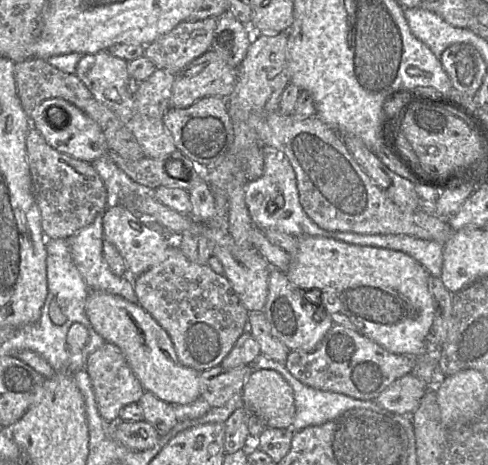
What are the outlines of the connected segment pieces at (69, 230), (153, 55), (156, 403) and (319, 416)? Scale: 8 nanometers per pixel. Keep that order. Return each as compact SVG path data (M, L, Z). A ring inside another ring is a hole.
M33 126L26 138L26 151L41 226L47 239L67 239L92 223L97 215L104 213L110 204L109 196L92 163L57 151Z
M218 18L184 21L146 46L145 54L155 67L173 74L211 49Z
M144 392L137 404L141 407L145 422L151 424L159 436L166 435L179 421L173 405L150 392Z
M263 354L257 356L249 365L254 370L266 369L277 371L284 377L284 379L291 386L293 390L294 403L296 409L294 421L291 426L294 432L299 431L308 426L320 425L328 421L331 421L336 417L340 416L345 411L353 408L374 409L380 407L374 400L359 400L344 394L323 391L309 387L301 383L293 375L291 375L291 373L287 370L285 364L272 360Z

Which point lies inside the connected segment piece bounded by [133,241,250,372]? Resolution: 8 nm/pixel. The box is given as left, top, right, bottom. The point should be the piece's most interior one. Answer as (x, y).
(199, 309)

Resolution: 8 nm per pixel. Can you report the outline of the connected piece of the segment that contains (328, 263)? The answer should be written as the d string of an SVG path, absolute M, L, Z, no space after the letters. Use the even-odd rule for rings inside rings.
M324 236L297 239L297 249L291 253L292 260L285 273L299 288L320 291L321 304L333 323L359 332L394 354L418 357L428 349L437 307L428 286L430 274L421 263L400 250L351 244Z

